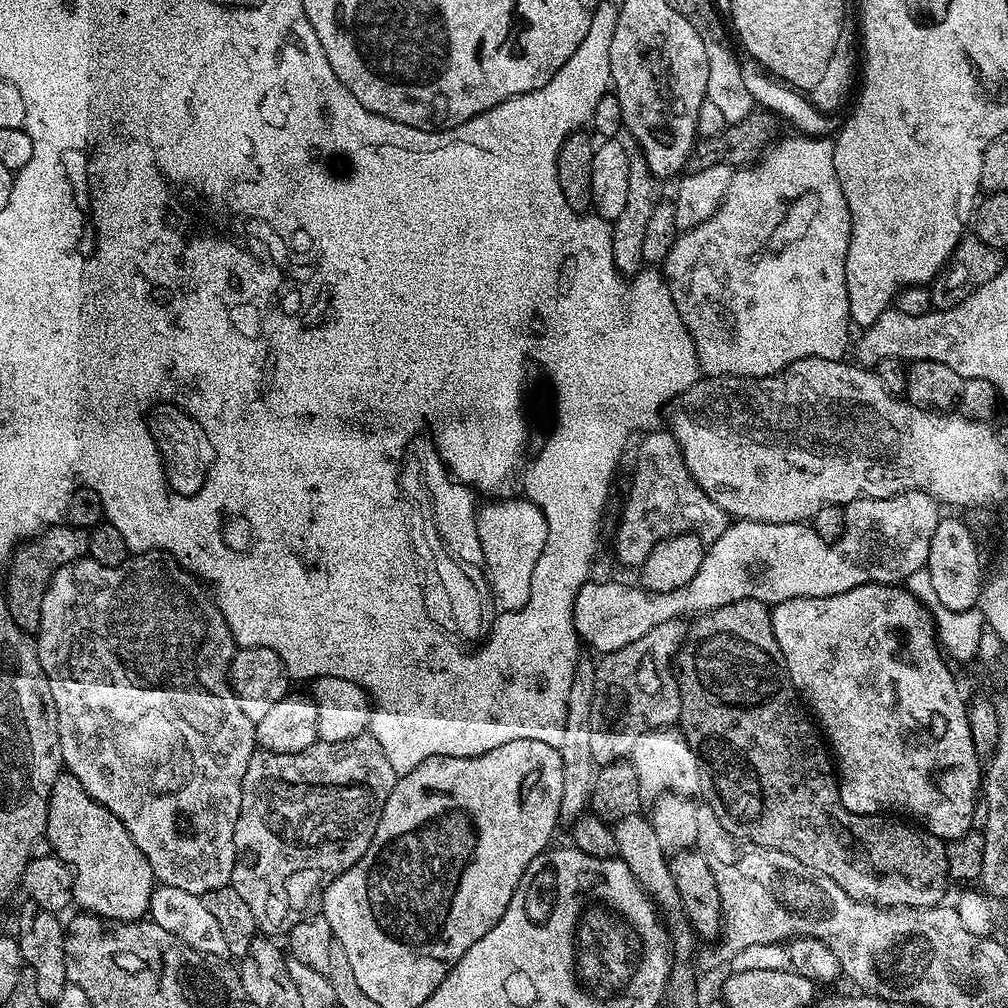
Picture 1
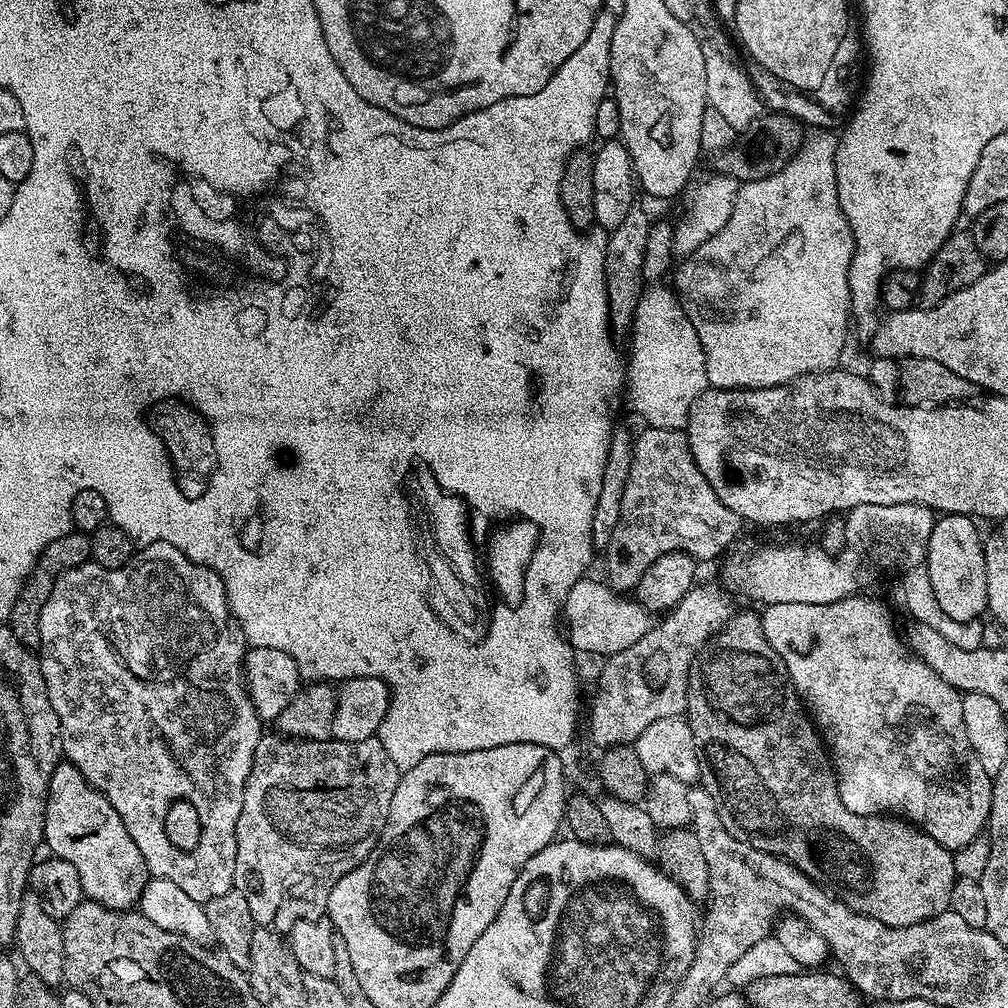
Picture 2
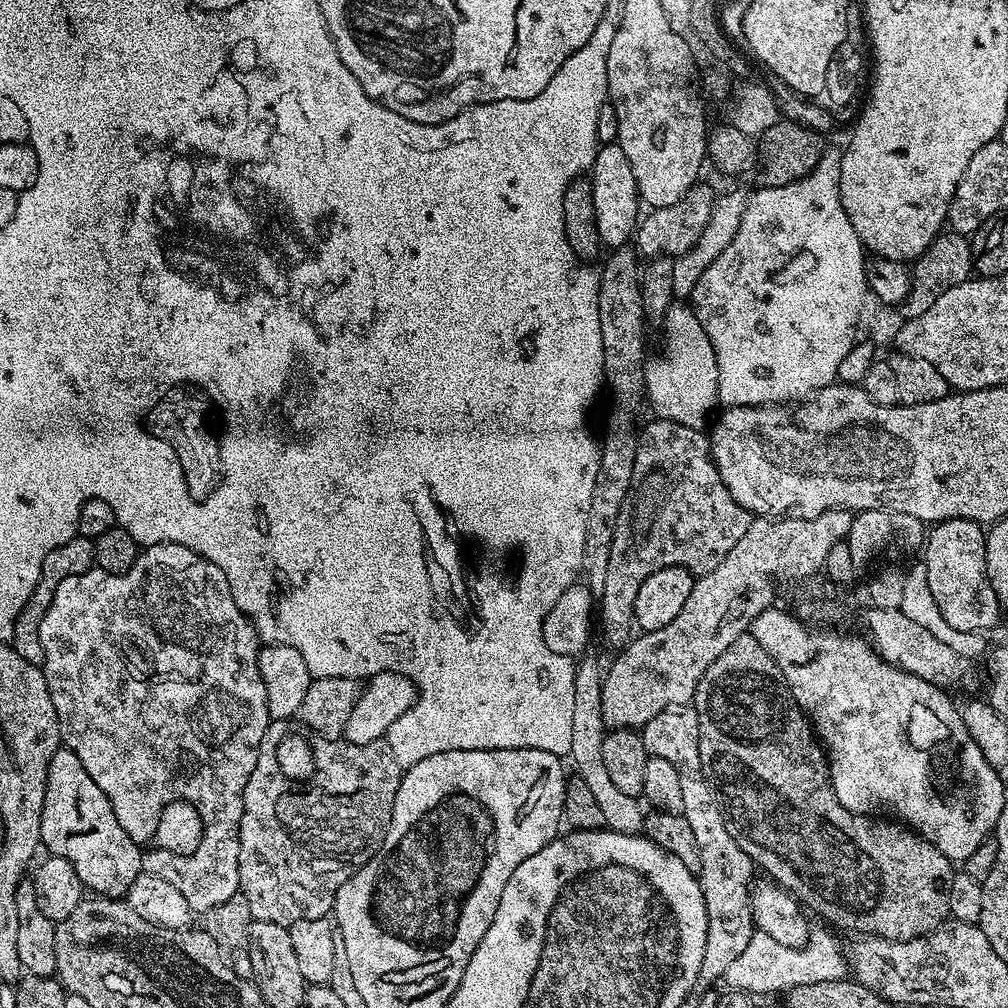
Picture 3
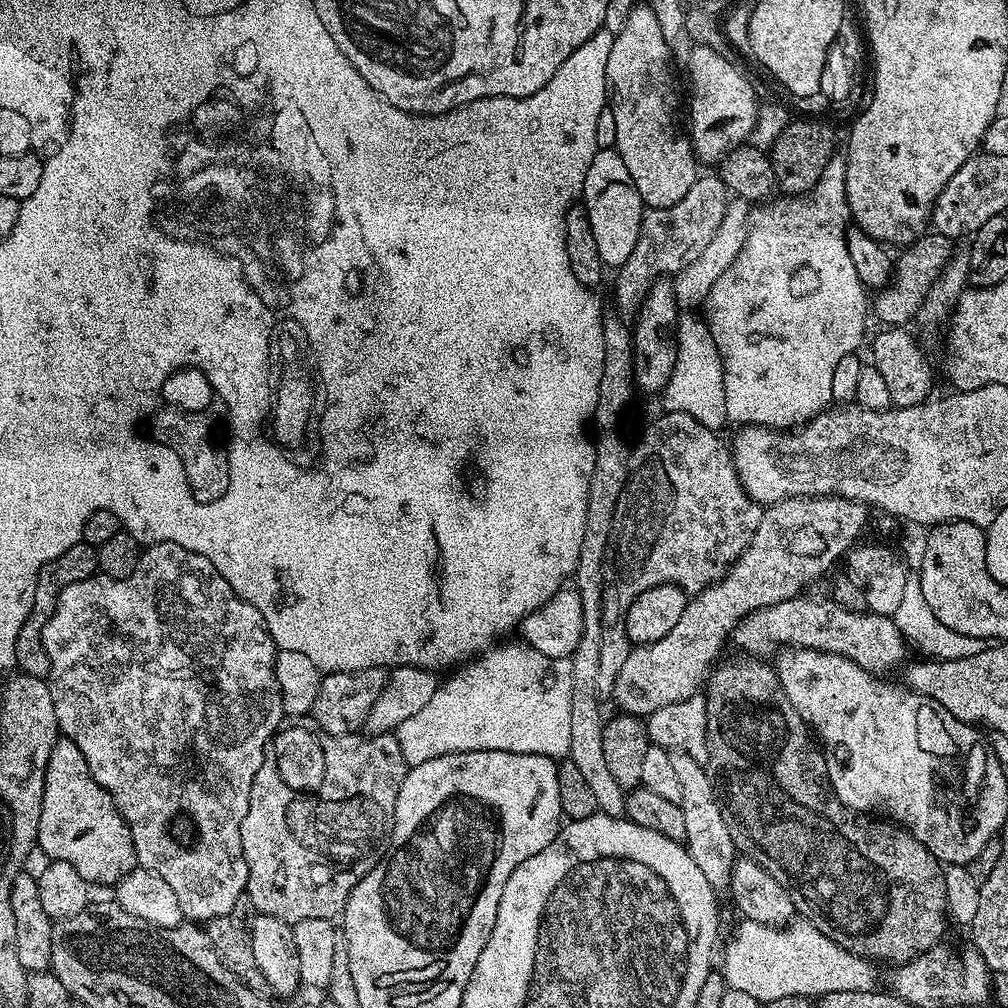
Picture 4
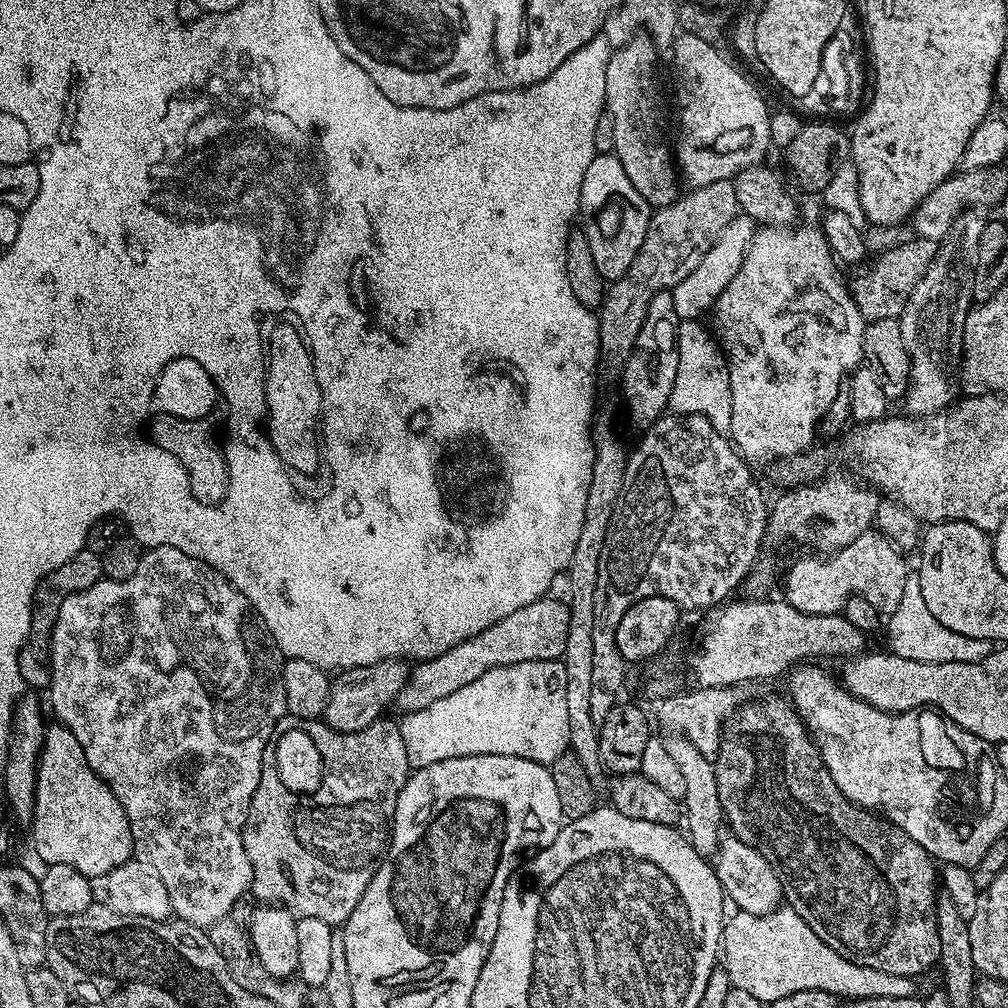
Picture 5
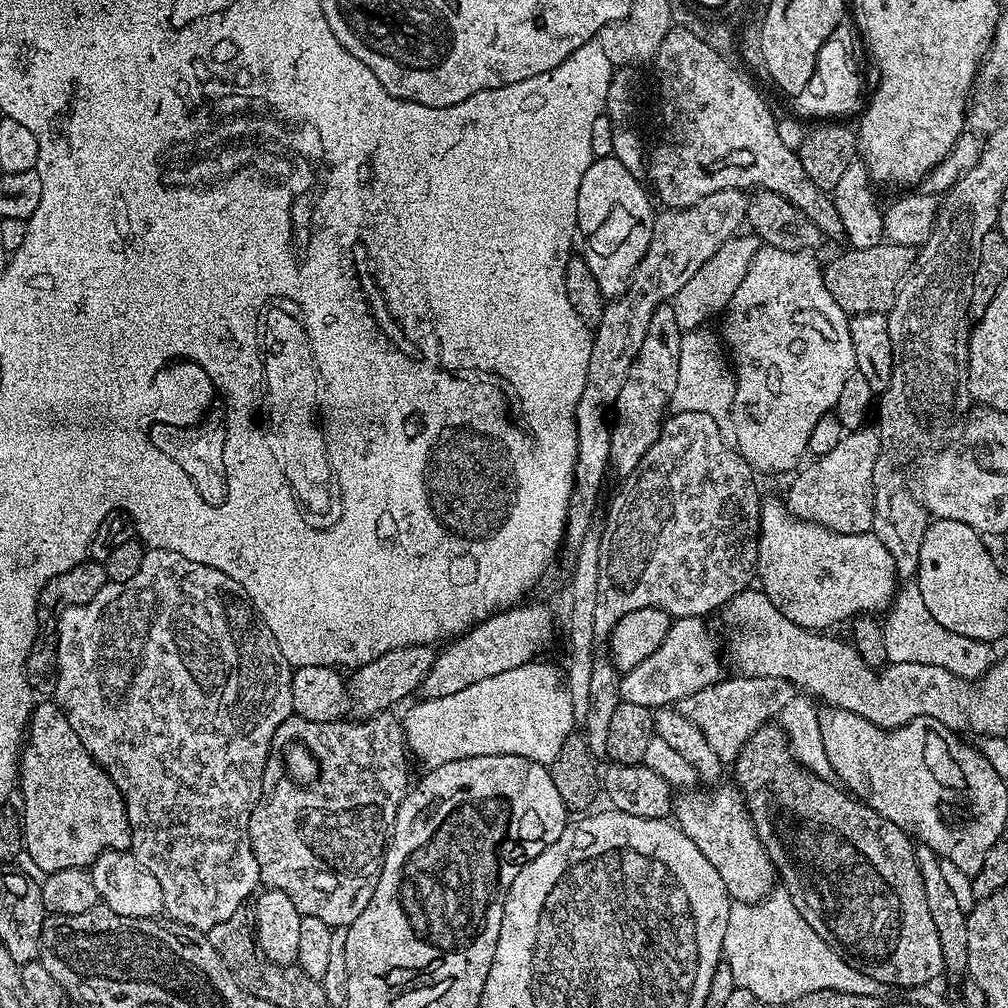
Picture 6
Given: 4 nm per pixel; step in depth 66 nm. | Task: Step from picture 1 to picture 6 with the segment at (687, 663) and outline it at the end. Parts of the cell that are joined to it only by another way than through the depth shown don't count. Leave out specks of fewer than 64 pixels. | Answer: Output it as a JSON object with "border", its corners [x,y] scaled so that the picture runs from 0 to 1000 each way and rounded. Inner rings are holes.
{"border":[[[773,717],[758,718],[741,734],[730,752],[728,765],[730,765],[728,777],[734,783],[734,789],[738,791],[738,799],[742,801],[742,810],[746,813],[748,823],[770,861],[773,876],[784,887],[792,907],[796,907],[796,911],[804,915],[804,923],[808,923],[808,927],[812,927],[812,931],[815,931],[819,938],[826,940],[840,956],[847,958],[847,962],[867,970],[874,978],[887,976],[894,982],[900,982],[912,976],[925,976],[932,968],[938,967],[935,938],[931,935],[931,923],[927,923],[927,915],[923,912],[923,902],[919,900],[919,883],[915,883],[915,867],[911,867],[909,840],[902,826],[887,819],[887,815],[875,812],[875,808],[871,808],[856,794],[850,794],[848,790],[831,781],[824,773],[810,770],[798,759],[792,757],[790,751],[786,749],[786,742],[782,739],[782,729]]]}

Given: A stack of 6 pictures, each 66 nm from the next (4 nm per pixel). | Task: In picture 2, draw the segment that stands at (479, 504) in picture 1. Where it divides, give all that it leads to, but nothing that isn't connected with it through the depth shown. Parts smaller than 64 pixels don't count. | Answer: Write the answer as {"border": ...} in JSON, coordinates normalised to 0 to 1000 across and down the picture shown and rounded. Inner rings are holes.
{"border":[[[408,452],[405,460],[419,462],[429,472],[429,480],[437,484],[437,489],[443,496],[448,496],[456,500],[456,509],[460,511],[460,532],[464,532],[464,548],[468,548],[468,563],[472,563],[472,579],[476,579],[476,591],[480,591],[480,635],[483,631],[488,631],[488,619],[492,619],[492,607],[516,607],[516,599],[524,595],[524,567],[528,567],[528,556],[532,556],[532,548],[536,548],[536,540],[540,540],[540,523],[533,516],[528,516],[521,508],[504,508],[504,512],[480,512],[480,508],[472,508],[468,504],[468,495],[458,491],[456,488],[448,488],[448,484],[443,484],[438,477],[437,472],[433,472],[434,464],[429,464],[421,452]],[[512,520],[524,520],[528,528],[532,528],[532,536],[528,536],[528,552],[524,552],[524,560],[520,560],[520,579],[516,579],[516,591],[512,595],[504,595],[500,587],[496,587],[496,579],[492,579],[492,571],[488,571],[488,540],[492,540],[492,532],[496,528],[504,528],[504,524],[512,524]]]}

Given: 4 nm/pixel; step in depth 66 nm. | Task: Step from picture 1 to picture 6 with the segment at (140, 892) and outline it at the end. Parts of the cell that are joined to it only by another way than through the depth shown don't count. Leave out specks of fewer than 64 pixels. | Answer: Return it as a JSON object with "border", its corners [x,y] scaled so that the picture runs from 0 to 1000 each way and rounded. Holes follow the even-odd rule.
{"border":[[[55,696],[40,697],[33,701],[32,713],[28,715],[26,737],[18,759],[18,790],[24,793],[22,813],[26,849],[32,852],[40,867],[47,867],[66,861],[87,861],[103,845],[128,844],[131,824],[117,780],[113,780],[109,768],[95,758],[89,744],[81,740],[81,732],[73,728],[73,720],[69,720],[63,703]]]}

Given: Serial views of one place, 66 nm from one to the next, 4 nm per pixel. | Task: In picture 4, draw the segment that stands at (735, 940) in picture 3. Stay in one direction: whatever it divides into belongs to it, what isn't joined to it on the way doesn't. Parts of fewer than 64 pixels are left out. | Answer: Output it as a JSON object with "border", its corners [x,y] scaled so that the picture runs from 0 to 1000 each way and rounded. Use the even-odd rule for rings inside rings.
{"border":[[[664,745],[666,759],[669,760],[670,770],[677,780],[677,794],[674,798],[678,810],[681,812],[681,831],[678,836],[683,842],[685,851],[700,867],[700,875],[711,883],[721,882],[726,876],[726,858],[732,849],[732,842],[724,831],[724,823],[720,823],[718,803],[710,788],[706,773],[702,770],[702,763],[697,758],[688,756],[685,748]]]}

